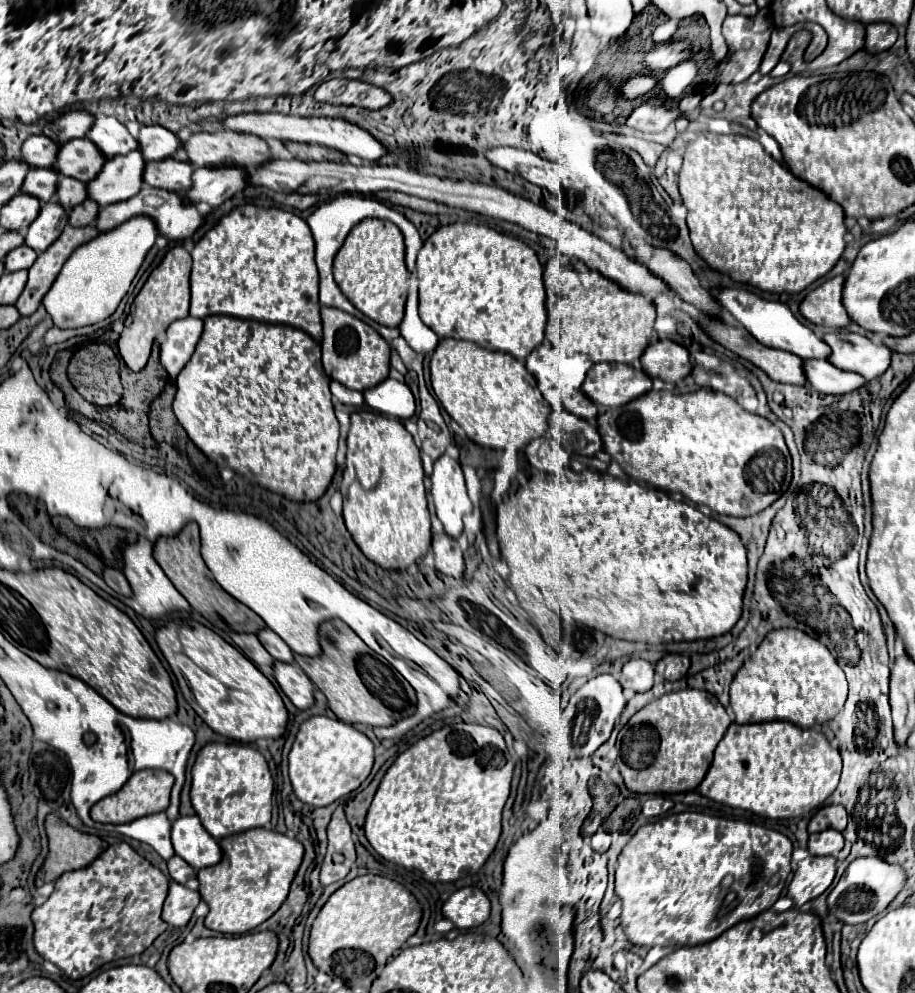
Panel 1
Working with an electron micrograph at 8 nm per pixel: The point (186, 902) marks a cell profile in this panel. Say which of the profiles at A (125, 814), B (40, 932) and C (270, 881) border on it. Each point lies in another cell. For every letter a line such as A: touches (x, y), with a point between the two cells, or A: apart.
A: apart
B: touches (162, 906)
C: touches (200, 895)

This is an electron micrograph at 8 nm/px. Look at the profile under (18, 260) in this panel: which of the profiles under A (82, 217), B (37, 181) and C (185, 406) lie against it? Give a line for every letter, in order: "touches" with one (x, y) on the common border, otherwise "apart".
A: apart
B: apart
C: apart

